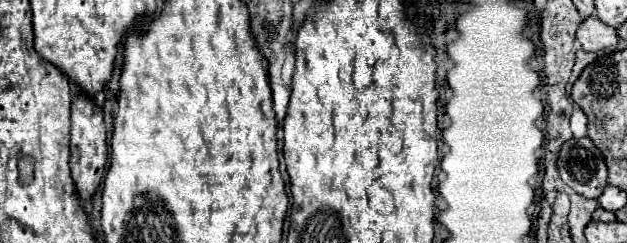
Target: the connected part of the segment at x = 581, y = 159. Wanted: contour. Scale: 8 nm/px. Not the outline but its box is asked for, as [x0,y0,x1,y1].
[557,137,607,199]

